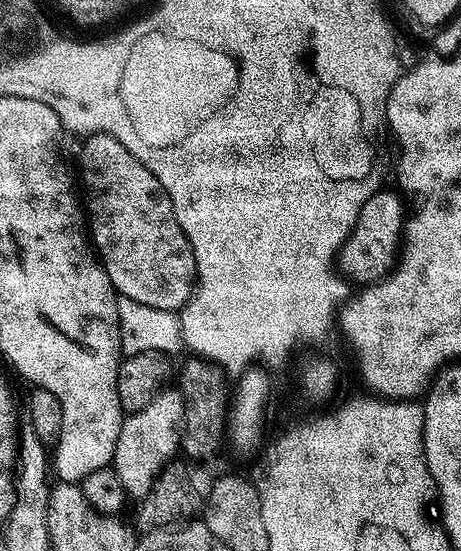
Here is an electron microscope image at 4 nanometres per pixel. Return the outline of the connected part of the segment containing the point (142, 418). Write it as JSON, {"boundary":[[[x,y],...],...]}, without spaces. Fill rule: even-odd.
{"boundary":[[[178,389],[159,391],[146,409],[133,411],[125,418],[110,466],[122,481],[129,500],[139,501],[147,497],[161,469],[177,458],[183,435],[184,402]]]}

